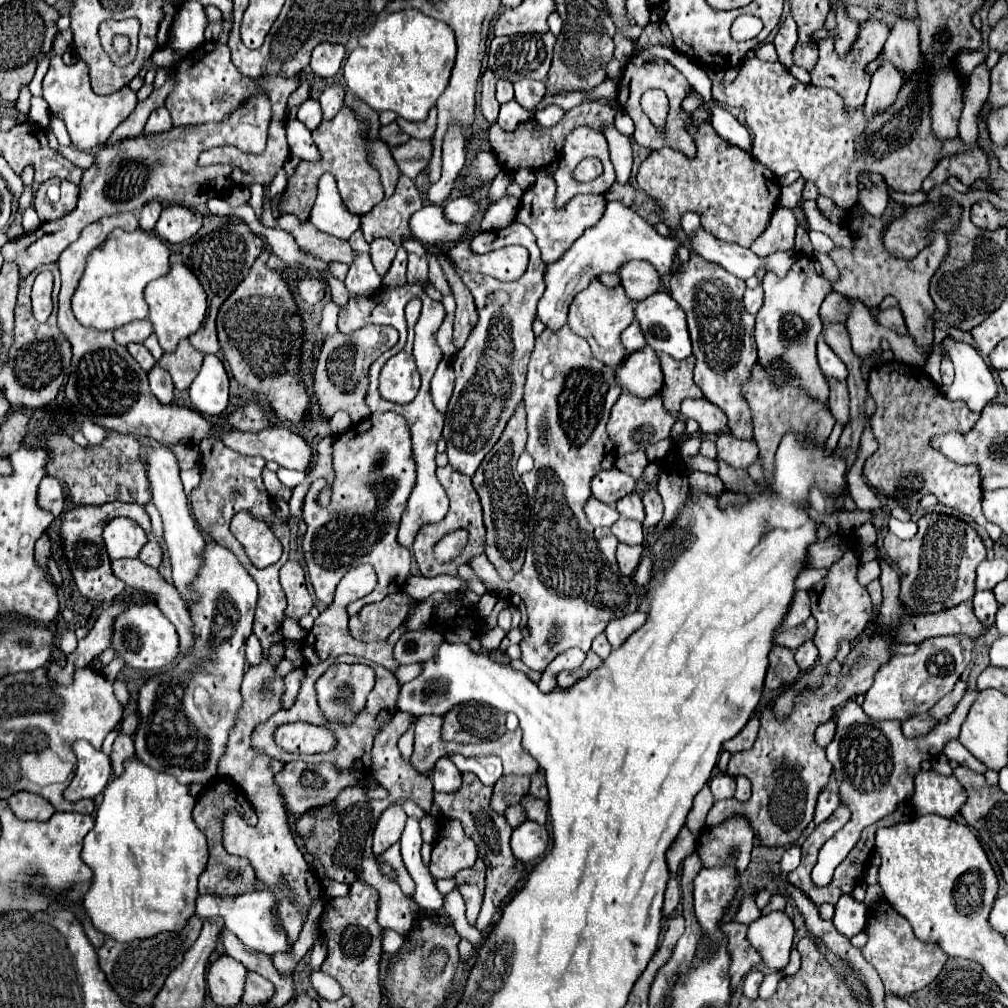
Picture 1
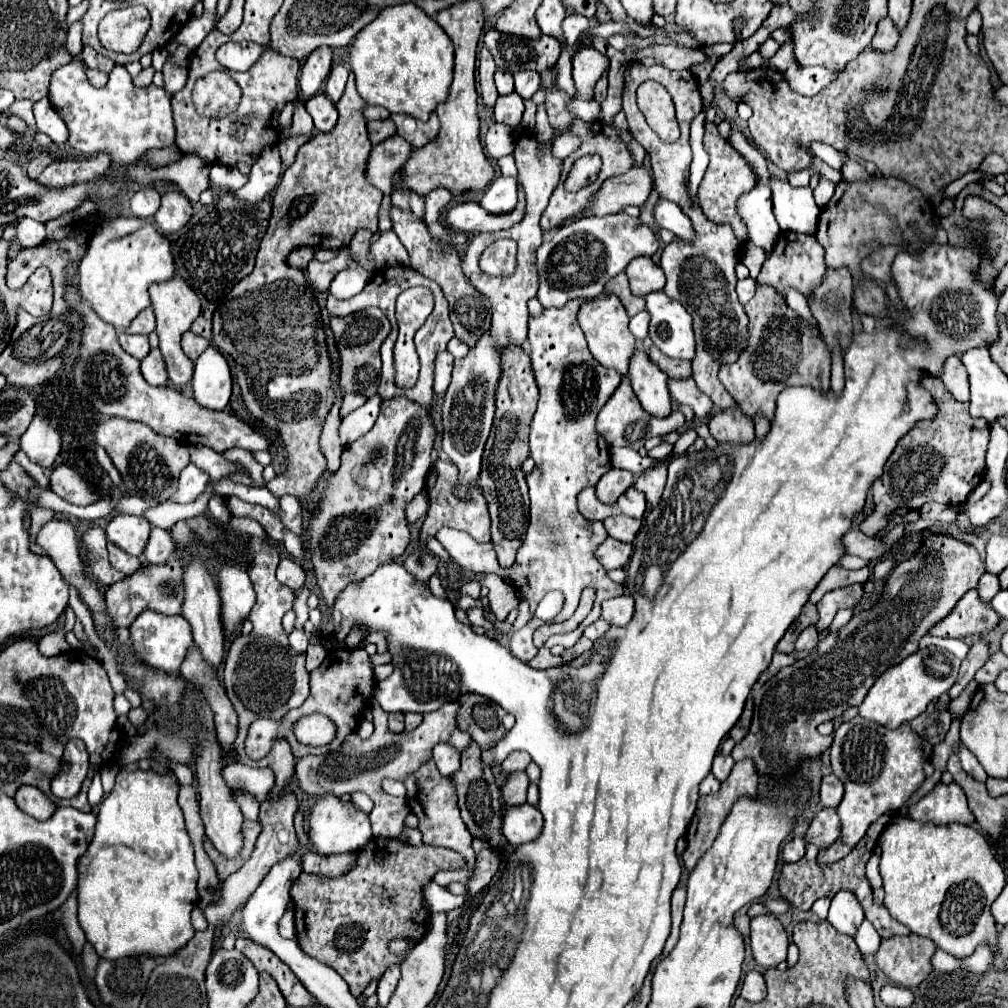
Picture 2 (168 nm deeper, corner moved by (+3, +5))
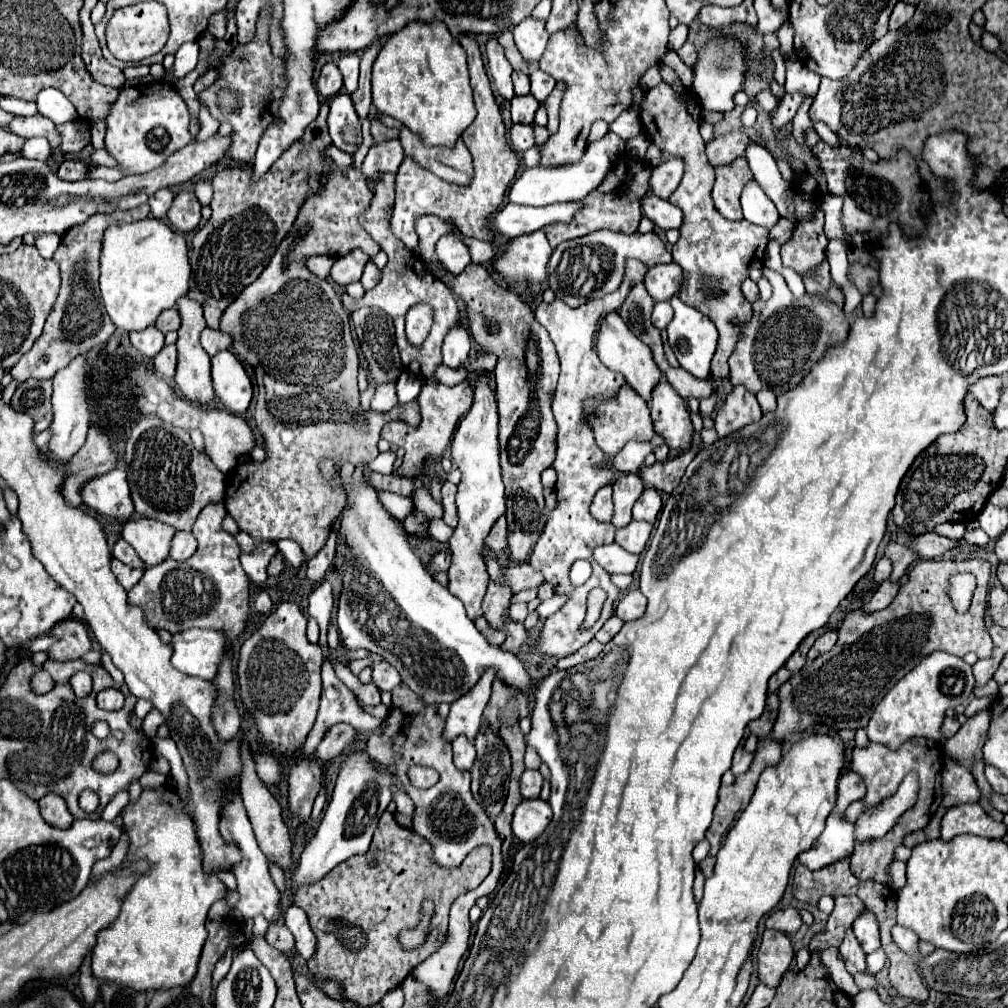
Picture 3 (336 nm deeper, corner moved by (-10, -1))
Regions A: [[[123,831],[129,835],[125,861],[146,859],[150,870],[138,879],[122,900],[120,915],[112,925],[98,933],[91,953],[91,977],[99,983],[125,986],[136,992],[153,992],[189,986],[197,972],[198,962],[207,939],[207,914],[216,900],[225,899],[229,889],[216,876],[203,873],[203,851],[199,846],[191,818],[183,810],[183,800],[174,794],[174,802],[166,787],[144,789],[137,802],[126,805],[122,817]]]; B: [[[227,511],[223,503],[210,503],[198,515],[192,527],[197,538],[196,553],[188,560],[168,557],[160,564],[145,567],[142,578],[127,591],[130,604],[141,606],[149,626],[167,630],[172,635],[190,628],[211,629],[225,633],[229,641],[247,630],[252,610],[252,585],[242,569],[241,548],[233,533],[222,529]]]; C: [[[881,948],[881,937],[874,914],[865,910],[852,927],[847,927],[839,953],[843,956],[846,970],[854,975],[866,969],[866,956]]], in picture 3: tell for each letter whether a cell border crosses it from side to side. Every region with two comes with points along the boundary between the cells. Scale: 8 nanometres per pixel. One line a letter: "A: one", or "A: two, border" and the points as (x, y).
A: one
B: one
C: two, border (852, 927), (857, 942), (867, 954)

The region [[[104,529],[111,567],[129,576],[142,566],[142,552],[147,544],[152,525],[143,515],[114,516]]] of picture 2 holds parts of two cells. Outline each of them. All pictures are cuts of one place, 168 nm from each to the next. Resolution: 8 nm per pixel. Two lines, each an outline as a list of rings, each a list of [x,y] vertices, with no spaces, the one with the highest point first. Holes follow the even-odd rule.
[[[121,514],[114,516],[104,529],[106,539],[130,556],[142,557],[152,525],[143,515]]]
[[[112,542],[107,543],[107,550],[111,567],[122,572],[125,577],[134,574],[142,566],[143,561],[140,557],[130,556]]]

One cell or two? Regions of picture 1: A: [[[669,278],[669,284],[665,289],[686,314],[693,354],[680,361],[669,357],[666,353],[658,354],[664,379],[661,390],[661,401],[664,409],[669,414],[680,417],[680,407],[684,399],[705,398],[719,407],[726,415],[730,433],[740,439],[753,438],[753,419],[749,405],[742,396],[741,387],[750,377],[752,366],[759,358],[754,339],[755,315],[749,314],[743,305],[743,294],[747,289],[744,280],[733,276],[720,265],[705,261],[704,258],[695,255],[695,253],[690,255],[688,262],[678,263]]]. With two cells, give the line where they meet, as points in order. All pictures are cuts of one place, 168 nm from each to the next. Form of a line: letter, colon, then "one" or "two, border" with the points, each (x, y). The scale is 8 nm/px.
A: two, border (693, 354), (695, 360), (692, 378), (704, 397)

